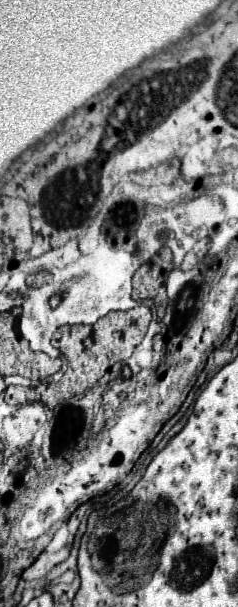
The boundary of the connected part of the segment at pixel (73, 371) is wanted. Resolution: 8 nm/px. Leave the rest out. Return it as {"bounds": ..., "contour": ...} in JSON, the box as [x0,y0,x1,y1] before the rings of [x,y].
{"bounds":[53,304,151,400],"contour":[[[141,304],[127,312],[113,312],[105,318],[101,318],[99,322],[95,322],[93,326],[59,328],[53,336],[53,344],[67,360],[67,372],[63,374],[63,380],[53,388],[57,392],[55,394],[57,400],[65,400],[75,394],[83,394],[85,390],[93,388],[97,384],[97,380],[111,366],[125,362],[133,354],[135,346],[143,340],[149,322],[151,322],[151,310],[145,304]]]}

